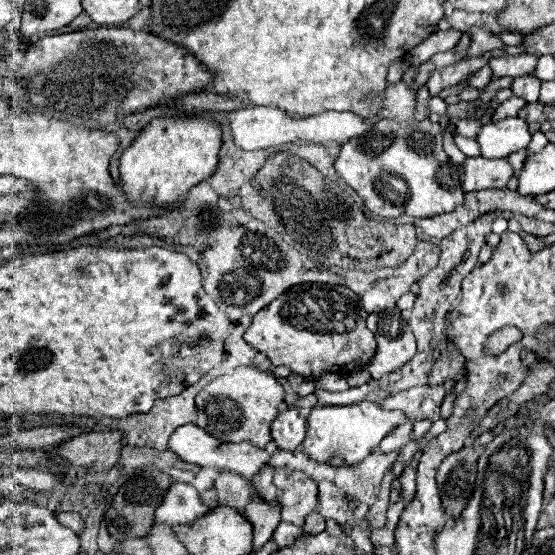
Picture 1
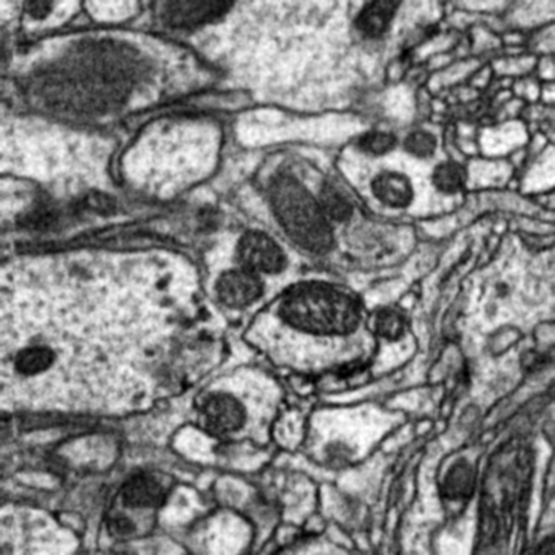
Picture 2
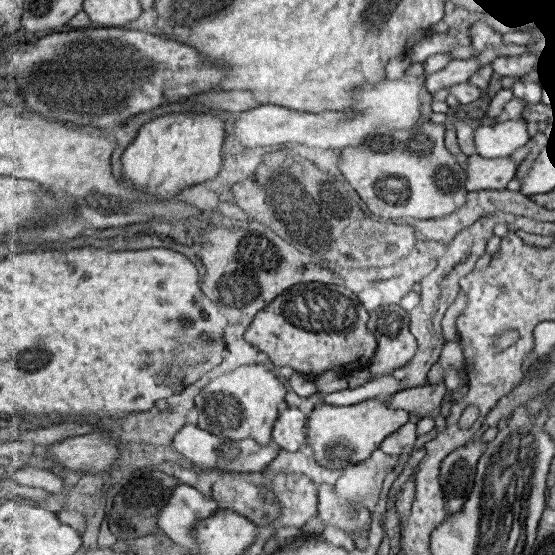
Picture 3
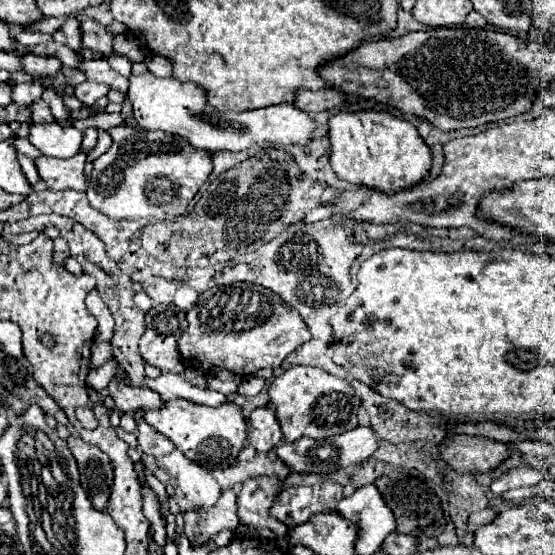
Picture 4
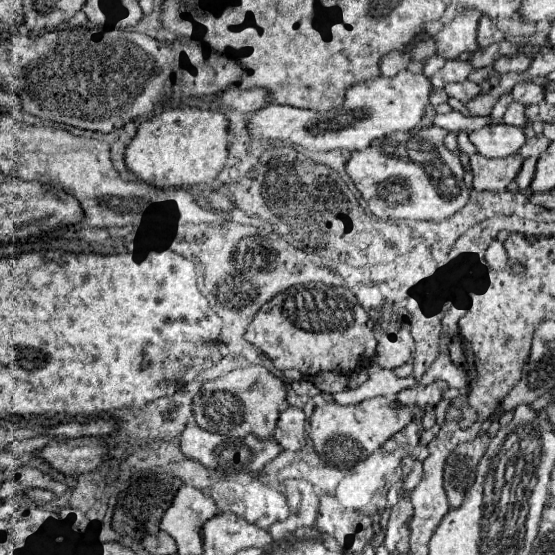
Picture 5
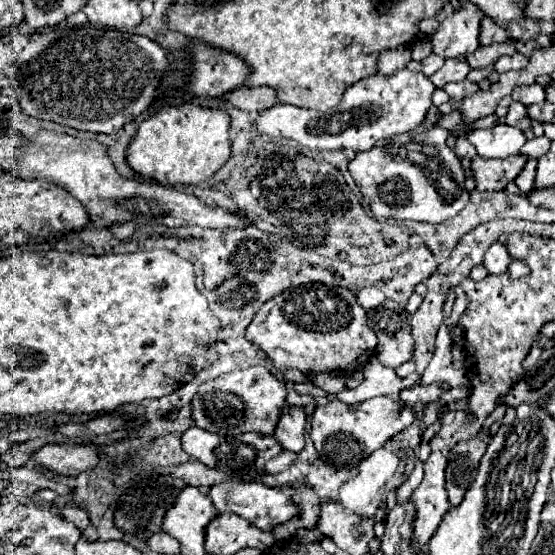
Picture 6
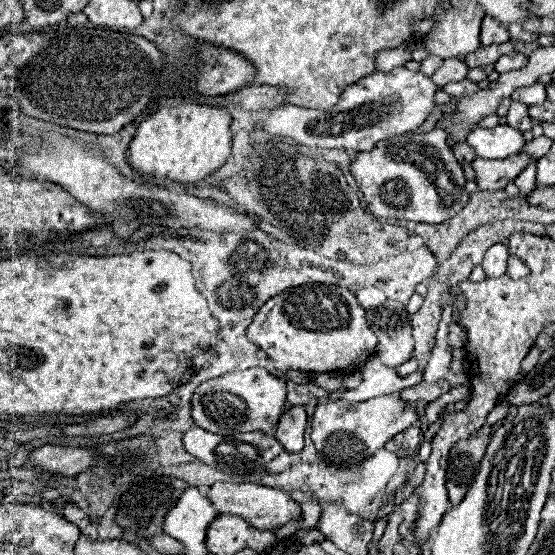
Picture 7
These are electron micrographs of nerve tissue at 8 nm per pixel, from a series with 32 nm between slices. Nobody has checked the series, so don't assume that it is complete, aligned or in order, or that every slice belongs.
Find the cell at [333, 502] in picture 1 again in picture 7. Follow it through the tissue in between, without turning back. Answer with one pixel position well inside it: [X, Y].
[349, 533]

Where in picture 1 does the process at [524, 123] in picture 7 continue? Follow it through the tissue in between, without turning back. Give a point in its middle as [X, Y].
[509, 108]

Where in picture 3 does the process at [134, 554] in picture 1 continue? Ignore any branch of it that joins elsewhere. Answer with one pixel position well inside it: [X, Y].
[150, 547]

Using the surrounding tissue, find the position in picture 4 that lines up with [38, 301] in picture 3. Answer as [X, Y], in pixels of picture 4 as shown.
[516, 301]

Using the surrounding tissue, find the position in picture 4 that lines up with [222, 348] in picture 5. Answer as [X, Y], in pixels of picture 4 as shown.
[332, 348]

